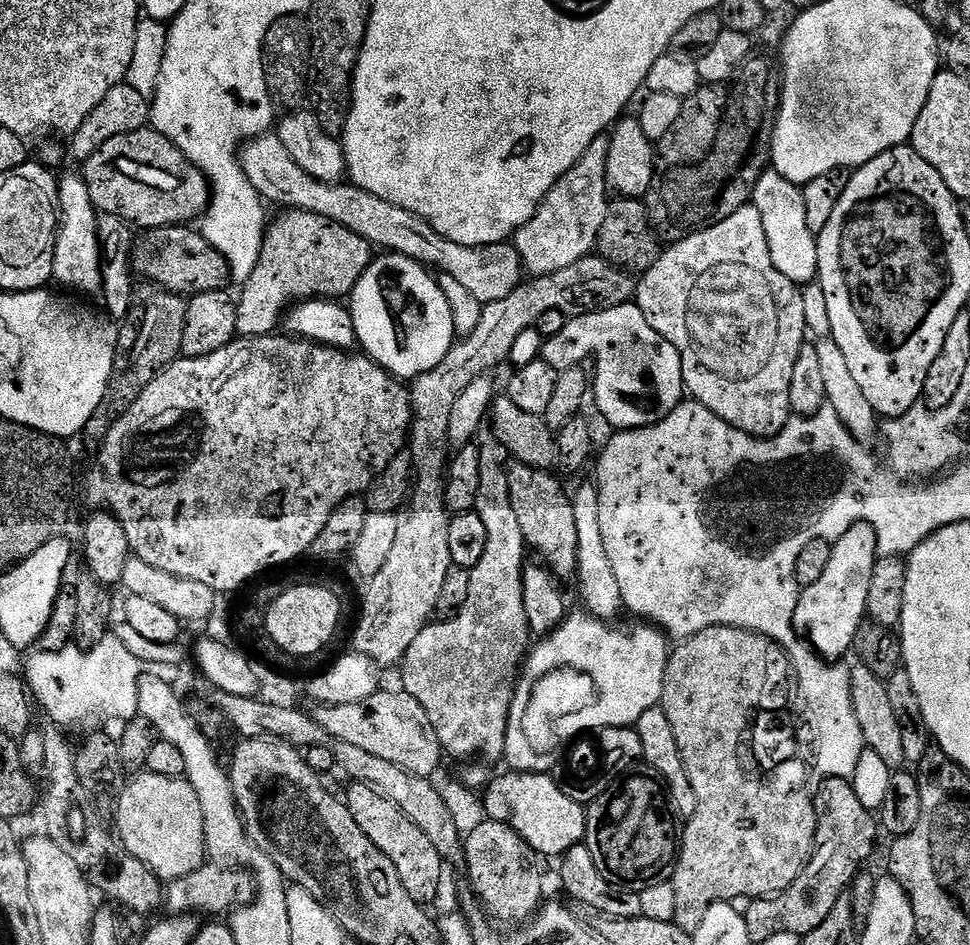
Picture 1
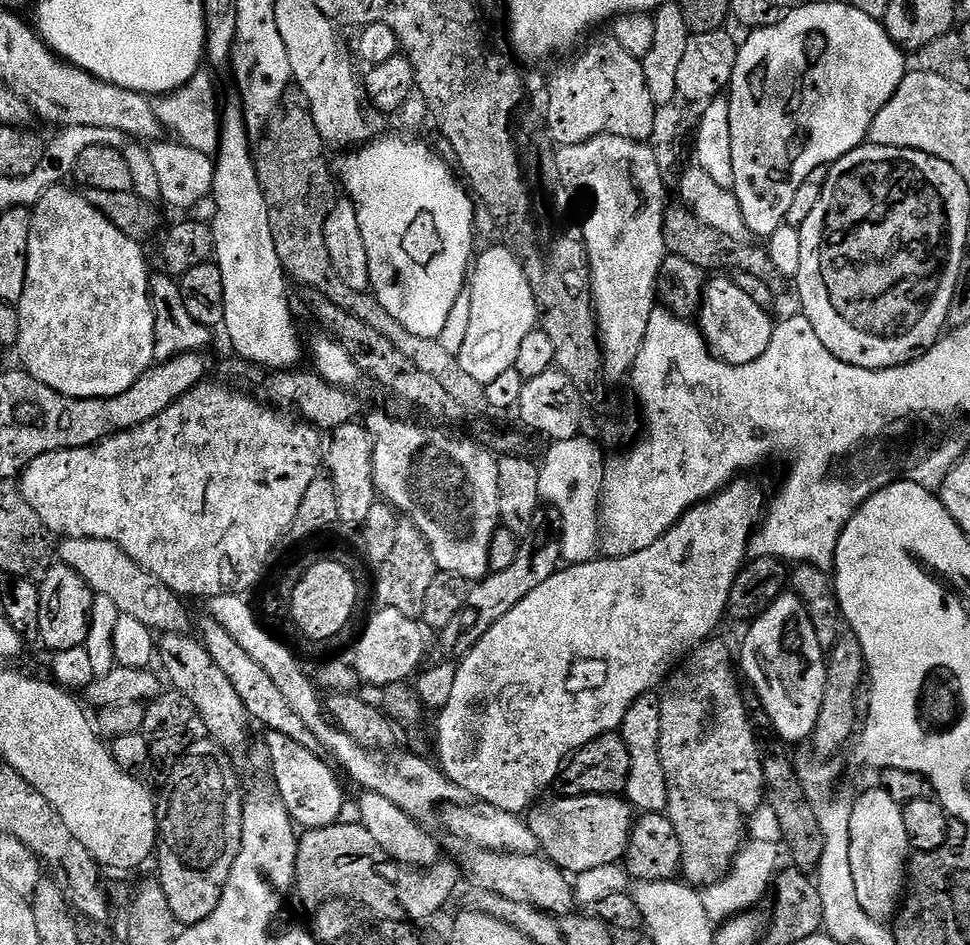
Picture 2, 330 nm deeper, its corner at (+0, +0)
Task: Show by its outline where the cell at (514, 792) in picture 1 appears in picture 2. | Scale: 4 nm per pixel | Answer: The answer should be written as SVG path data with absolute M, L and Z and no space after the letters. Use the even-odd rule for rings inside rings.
M560 796L537 803L528 809L526 819L536 843L547 859L553 860L566 874L594 870L594 866L618 864L625 859L628 839L634 823L634 809L620 796Z

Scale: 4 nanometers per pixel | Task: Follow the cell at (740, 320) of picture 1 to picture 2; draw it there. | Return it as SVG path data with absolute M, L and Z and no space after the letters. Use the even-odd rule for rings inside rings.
M712 278L707 281L704 289L704 301L700 303L698 313L698 327L700 333L704 335L704 341L708 344L708 350L719 360L724 360L728 364L749 364L762 354L766 354L766 346L770 346L770 338L774 327L774 320L768 317L769 313L746 290L738 290L735 279L720 280L724 278Z

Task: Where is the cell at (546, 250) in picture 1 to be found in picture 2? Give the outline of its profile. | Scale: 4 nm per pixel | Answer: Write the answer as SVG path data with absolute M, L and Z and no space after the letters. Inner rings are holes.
M507 246L488 248L475 257L466 284L470 298L470 320L466 329L466 342L462 342L460 365L466 374L487 386L501 377L506 370L516 367L518 346L532 329L537 327L538 317L534 294L516 253Z

